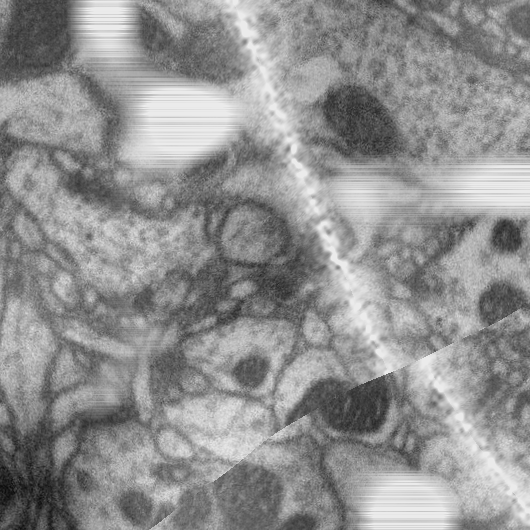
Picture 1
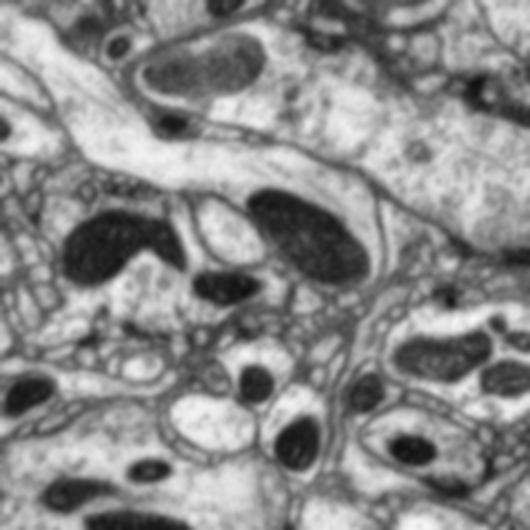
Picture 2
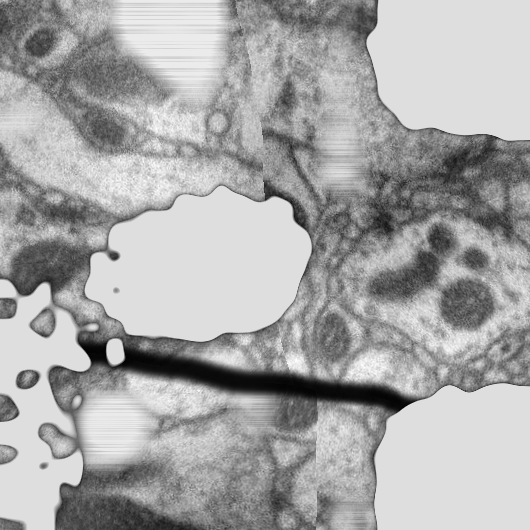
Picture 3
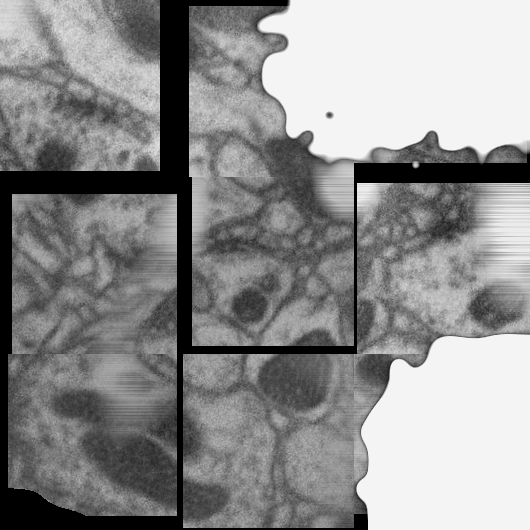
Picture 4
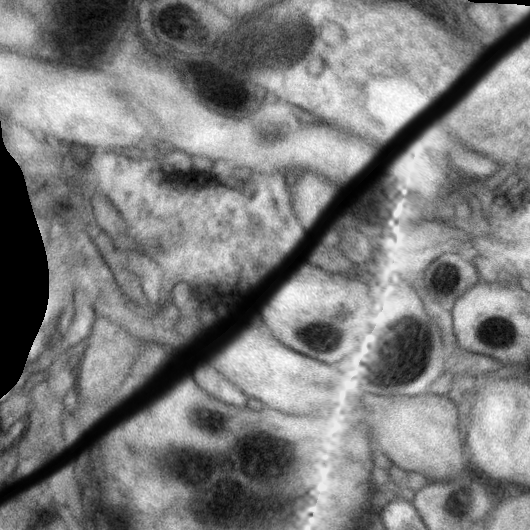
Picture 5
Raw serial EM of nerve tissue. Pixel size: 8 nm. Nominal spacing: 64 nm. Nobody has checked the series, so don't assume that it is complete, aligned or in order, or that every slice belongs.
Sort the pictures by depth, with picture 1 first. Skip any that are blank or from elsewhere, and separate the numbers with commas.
1, 5, 4, 3, 2

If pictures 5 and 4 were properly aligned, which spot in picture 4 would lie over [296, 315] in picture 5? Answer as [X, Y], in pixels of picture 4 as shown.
[236, 287]

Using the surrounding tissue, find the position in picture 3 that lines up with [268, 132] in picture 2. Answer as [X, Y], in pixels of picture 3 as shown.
[204, 142]

